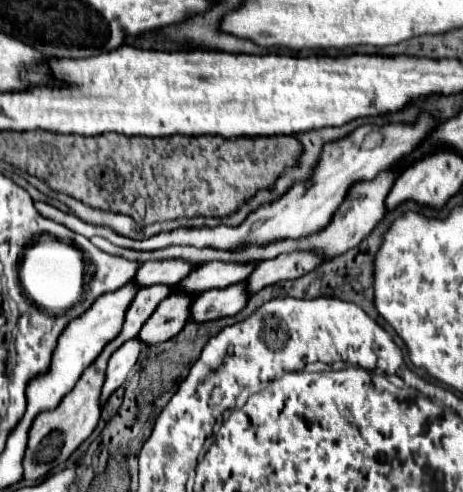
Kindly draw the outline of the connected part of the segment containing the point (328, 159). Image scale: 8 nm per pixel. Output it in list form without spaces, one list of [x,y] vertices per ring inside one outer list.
[[[422,119],[422,123],[418,123],[418,127],[394,127],[394,125],[386,125],[386,127],[376,127],[376,125],[362,125],[354,131],[354,135],[334,141],[334,143],[326,143],[320,163],[314,171],[314,177],[306,183],[296,183],[288,193],[284,193],[278,201],[262,205],[258,211],[250,213],[248,219],[240,225],[240,227],[214,227],[214,229],[178,229],[178,231],[170,231],[170,233],[162,233],[162,235],[154,235],[150,239],[144,241],[136,241],[136,239],[126,239],[122,235],[114,235],[114,231],[106,231],[106,227],[94,227],[90,223],[84,223],[82,219],[78,219],[76,215],[64,213],[48,203],[36,201],[36,209],[42,217],[58,221],[62,225],[66,225],[68,229],[72,229],[74,233],[80,233],[84,237],[94,237],[100,235],[104,239],[108,239],[110,243],[118,245],[118,247],[126,247],[126,249],[136,249],[136,251],[156,251],[156,249],[164,249],[170,245],[192,245],[192,247],[210,247],[210,249],[222,249],[222,251],[238,251],[242,247],[248,245],[270,245],[274,241],[280,239],[302,239],[308,235],[314,235],[322,229],[326,229],[334,217],[334,213],[338,211],[338,207],[342,205],[342,201],[346,199],[348,189],[354,183],[360,181],[372,181],[380,171],[384,171],[386,167],[392,167],[396,161],[400,161],[400,157],[408,155],[410,151],[414,151],[414,147],[418,147],[418,143],[436,127],[438,123],[430,123],[430,119]]]

